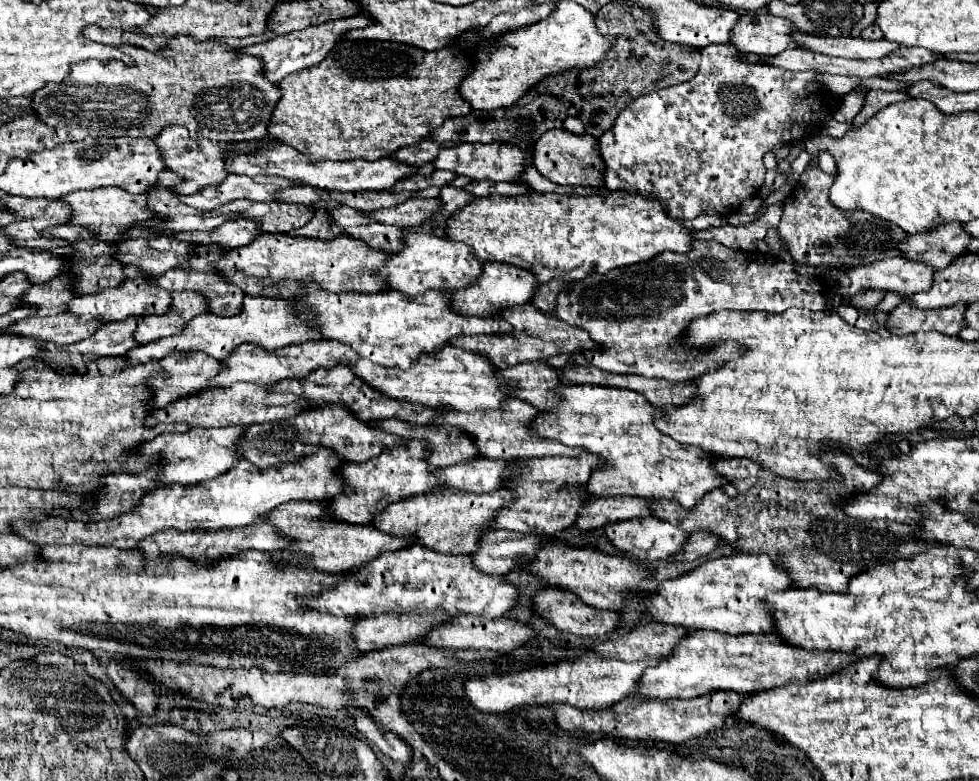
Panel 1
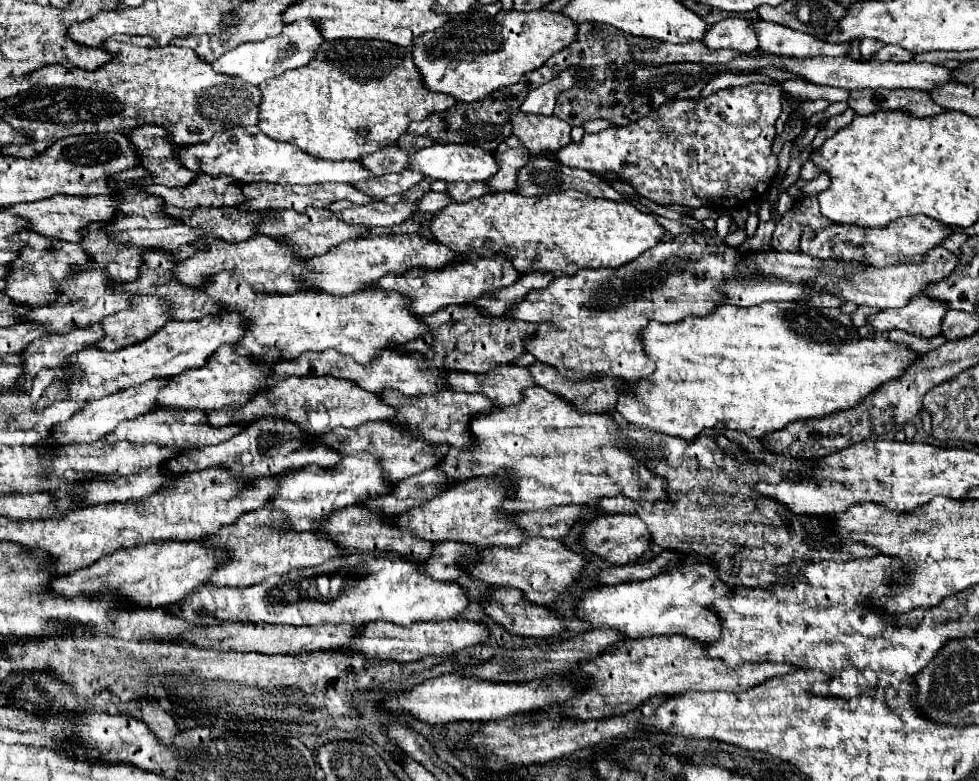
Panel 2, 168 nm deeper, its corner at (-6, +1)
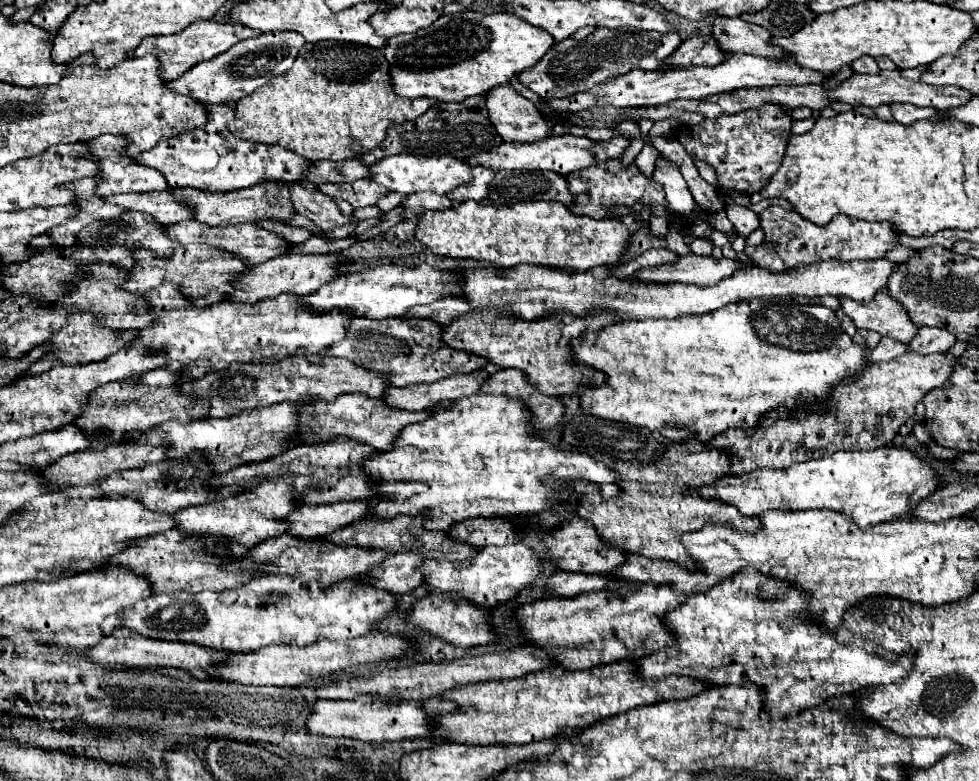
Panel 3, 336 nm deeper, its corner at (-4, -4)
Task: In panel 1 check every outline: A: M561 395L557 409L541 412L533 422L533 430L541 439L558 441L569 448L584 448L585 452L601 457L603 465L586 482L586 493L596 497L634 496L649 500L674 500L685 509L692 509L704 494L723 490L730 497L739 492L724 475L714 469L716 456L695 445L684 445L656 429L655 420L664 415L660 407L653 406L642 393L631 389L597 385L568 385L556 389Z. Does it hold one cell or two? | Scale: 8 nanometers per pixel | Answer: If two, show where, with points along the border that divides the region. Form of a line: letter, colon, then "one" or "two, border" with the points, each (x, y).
A: one

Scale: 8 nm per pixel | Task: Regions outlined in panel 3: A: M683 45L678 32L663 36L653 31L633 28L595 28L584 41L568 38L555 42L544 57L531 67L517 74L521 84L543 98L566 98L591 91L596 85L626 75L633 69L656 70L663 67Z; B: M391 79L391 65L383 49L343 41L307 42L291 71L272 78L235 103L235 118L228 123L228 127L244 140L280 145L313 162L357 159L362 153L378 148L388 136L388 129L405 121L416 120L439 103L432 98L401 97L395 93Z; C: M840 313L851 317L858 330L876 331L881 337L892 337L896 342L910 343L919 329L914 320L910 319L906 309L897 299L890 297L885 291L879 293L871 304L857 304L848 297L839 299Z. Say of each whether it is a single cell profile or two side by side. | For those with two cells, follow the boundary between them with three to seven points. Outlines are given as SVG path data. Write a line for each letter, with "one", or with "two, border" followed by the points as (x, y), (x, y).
A: one
B: one
C: one

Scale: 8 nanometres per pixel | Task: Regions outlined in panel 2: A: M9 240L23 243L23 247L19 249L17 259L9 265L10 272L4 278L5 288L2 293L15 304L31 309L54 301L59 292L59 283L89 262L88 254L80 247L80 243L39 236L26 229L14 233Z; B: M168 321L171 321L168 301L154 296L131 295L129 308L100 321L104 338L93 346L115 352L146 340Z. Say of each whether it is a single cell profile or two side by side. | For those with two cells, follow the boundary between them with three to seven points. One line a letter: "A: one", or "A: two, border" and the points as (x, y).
A: one
B: one

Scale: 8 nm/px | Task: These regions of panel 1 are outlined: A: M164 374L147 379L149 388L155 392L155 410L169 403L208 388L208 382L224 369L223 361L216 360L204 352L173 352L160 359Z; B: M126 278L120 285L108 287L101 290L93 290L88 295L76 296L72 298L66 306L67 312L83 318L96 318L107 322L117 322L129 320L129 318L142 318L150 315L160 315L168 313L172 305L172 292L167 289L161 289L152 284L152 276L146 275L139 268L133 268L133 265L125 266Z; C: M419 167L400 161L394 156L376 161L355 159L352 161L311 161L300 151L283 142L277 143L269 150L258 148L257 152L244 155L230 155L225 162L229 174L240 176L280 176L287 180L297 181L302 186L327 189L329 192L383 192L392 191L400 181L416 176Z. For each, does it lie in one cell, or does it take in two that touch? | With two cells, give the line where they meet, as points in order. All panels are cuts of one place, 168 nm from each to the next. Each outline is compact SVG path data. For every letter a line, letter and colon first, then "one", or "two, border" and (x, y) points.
A: one
B: one
C: one

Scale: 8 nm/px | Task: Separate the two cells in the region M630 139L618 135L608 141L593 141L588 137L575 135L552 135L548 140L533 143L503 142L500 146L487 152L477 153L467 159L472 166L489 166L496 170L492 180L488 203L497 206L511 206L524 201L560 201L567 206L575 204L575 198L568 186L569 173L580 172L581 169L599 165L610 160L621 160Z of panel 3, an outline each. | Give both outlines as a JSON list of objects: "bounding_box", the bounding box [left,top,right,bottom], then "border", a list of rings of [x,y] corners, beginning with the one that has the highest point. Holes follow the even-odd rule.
[{"bounding_box":[467,135,630,176],"border":[[[552,135],[548,140],[533,143],[510,143],[503,142],[500,146],[487,152],[477,153],[467,159],[472,166],[489,166],[496,170],[549,170],[568,176],[569,173],[580,172],[581,169],[599,165],[610,160],[621,160],[630,139],[618,135],[608,141],[593,141],[588,137],[575,137],[575,135]]]},{"bounding_box":[488,170,575,206],"border":[[[500,170],[489,191],[488,203],[497,206],[540,200],[575,204],[567,176],[549,170]]]}]

